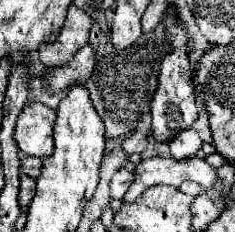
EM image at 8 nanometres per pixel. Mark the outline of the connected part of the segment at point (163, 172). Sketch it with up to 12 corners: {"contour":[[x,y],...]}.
{"contour":[[142,158],[124,202],[148,186],[184,180],[210,190],[218,176],[204,158]]}

